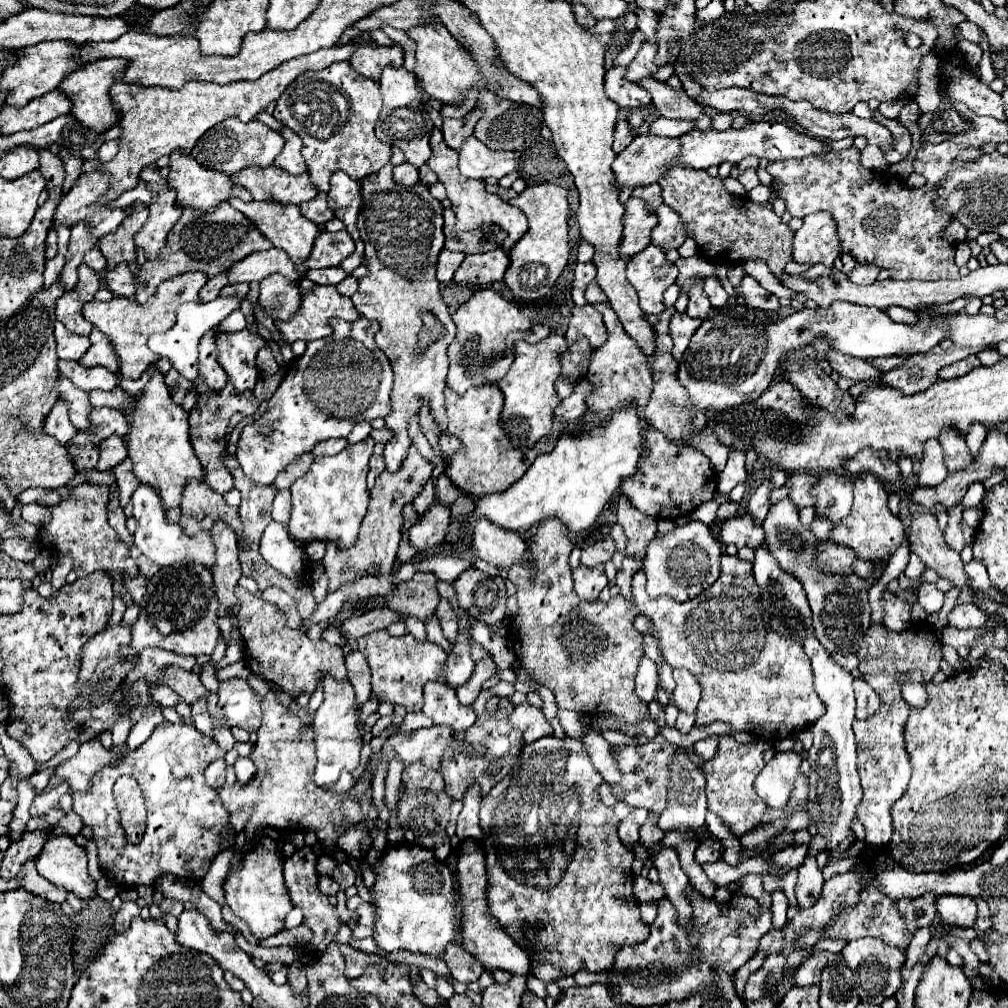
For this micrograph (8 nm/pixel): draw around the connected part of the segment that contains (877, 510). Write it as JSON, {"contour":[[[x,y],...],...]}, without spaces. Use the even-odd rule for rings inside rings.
{"contour":[[[858,476],[854,480],[854,504],[850,514],[836,526],[832,528],[832,540],[836,544],[844,544],[852,550],[856,550],[858,558],[862,560],[890,560],[890,556],[898,550],[902,540],[906,538],[902,520],[894,516],[888,508],[888,494],[880,480],[874,476]]]}

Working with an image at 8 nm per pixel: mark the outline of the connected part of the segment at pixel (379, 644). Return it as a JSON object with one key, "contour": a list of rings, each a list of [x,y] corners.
{"contour":[[[378,630],[358,638],[358,648],[368,658],[372,670],[372,692],[380,702],[400,704],[407,712],[421,712],[424,684],[428,680],[444,680],[442,668],[448,654],[430,640],[416,640],[412,634],[394,638],[386,630]]]}

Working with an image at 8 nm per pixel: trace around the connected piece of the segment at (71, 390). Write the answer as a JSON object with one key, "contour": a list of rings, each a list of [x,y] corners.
{"contour":[[[58,378],[56,382],[56,392],[60,394],[60,398],[64,398],[68,402],[68,414],[70,414],[70,420],[72,424],[78,428],[78,430],[84,430],[84,432],[90,432],[90,410],[92,410],[92,404],[90,404],[90,398],[86,392],[78,390],[70,380],[66,378]]]}

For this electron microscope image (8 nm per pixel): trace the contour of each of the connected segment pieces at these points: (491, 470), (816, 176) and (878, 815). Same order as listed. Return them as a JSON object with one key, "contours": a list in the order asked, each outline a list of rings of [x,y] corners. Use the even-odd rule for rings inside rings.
{"contours":[[[[484,384],[468,388],[464,394],[456,394],[446,388],[446,414],[448,414],[448,432],[462,440],[464,450],[460,450],[448,464],[446,476],[466,492],[472,500],[480,500],[492,492],[504,492],[516,484],[528,470],[528,462],[520,448],[512,446],[504,430],[500,428],[502,412],[502,392],[496,386]]],[[[940,142],[922,146],[914,160],[914,170],[926,178],[922,188],[906,186],[898,176],[866,170],[860,164],[858,148],[832,150],[820,156],[792,158],[770,162],[768,172],[782,182],[780,198],[792,216],[804,218],[808,212],[826,210],[834,216],[842,252],[854,256],[860,264],[878,264],[892,272],[894,280],[956,280],[958,266],[954,262],[954,244],[944,238],[946,228],[954,222],[952,214],[936,206],[936,188],[940,180],[956,170],[954,162],[976,162],[982,148],[962,146],[956,142]]],[[[874,624],[870,626],[870,630],[866,632],[860,650],[858,650],[858,658],[860,658],[860,672],[864,676],[864,680],[876,690],[881,700],[880,710],[866,718],[866,720],[854,720],[852,728],[856,734],[856,742],[858,742],[858,774],[860,774],[860,782],[862,782],[862,800],[856,806],[856,816],[858,820],[864,824],[866,828],[866,844],[868,846],[886,846],[890,842],[892,836],[892,818],[890,818],[890,808],[892,804],[900,798],[900,794],[906,790],[908,780],[912,776],[912,766],[910,766],[910,756],[906,752],[906,742],[904,742],[904,726],[908,720],[907,705],[902,704],[901,685],[898,678],[901,674],[908,674],[910,670],[920,670],[922,672],[922,680],[930,682],[932,676],[940,670],[940,658],[943,658],[942,640],[932,636],[932,628],[928,628],[926,624],[914,624],[912,628],[908,628],[902,632],[888,632],[882,624]]]]}

